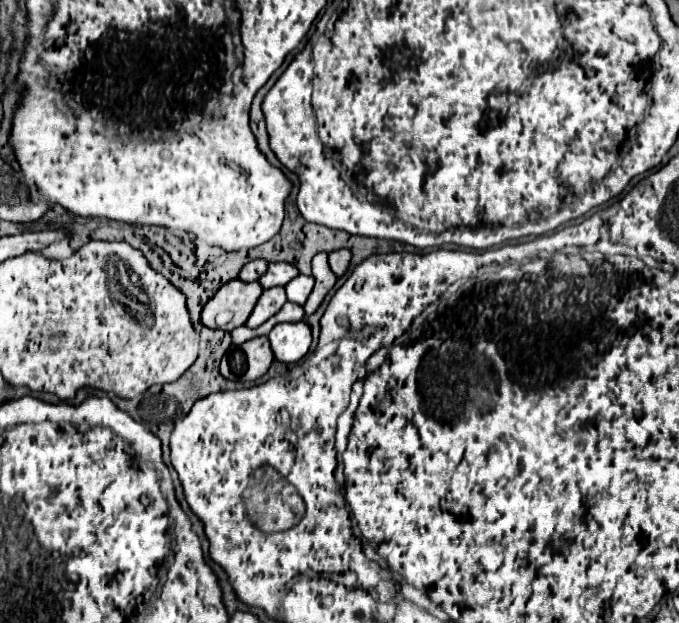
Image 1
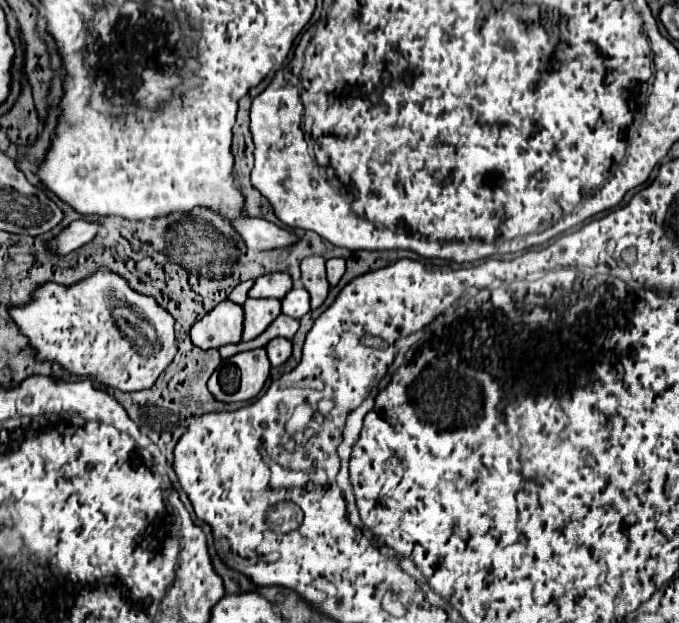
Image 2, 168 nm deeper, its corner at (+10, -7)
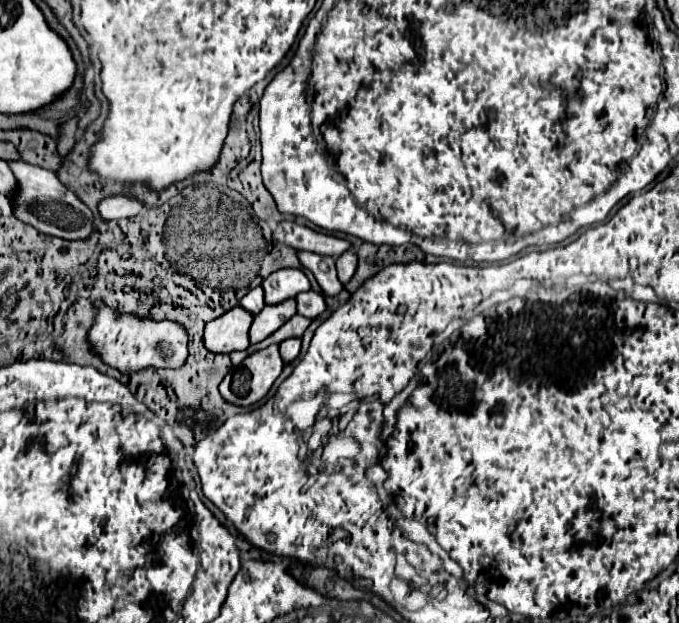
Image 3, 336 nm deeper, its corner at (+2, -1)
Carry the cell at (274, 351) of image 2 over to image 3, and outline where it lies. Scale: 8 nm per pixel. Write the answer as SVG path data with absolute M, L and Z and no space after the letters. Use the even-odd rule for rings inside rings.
M286 339L280 343L280 355L284 359L284 363L290 363L298 357L300 353L300 339Z

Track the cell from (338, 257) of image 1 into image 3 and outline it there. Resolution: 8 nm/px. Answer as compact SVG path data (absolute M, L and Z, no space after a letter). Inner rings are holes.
M348 251L348 253L344 253L342 257L338 257L338 259L336 259L336 269L338 269L338 279L340 279L340 283L346 285L346 283L354 277L356 267L358 267L358 257L356 257L356 253Z

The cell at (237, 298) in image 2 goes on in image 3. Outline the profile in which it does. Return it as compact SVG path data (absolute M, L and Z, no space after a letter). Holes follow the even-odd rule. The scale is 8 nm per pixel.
M260 287L250 289L250 293L240 301L240 305L250 311L252 315L258 315L264 309L264 291Z

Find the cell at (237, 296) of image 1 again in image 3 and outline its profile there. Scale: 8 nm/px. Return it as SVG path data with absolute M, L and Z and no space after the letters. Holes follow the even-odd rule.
M234 307L222 317L210 321L204 331L206 349L212 353L232 353L248 349L248 329L252 323L252 315L242 309Z

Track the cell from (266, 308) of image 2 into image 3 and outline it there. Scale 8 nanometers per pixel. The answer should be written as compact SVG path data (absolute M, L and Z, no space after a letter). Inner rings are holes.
M296 299L282 301L282 305L266 305L250 327L250 341L260 343L270 333L278 331L292 315L296 315Z

